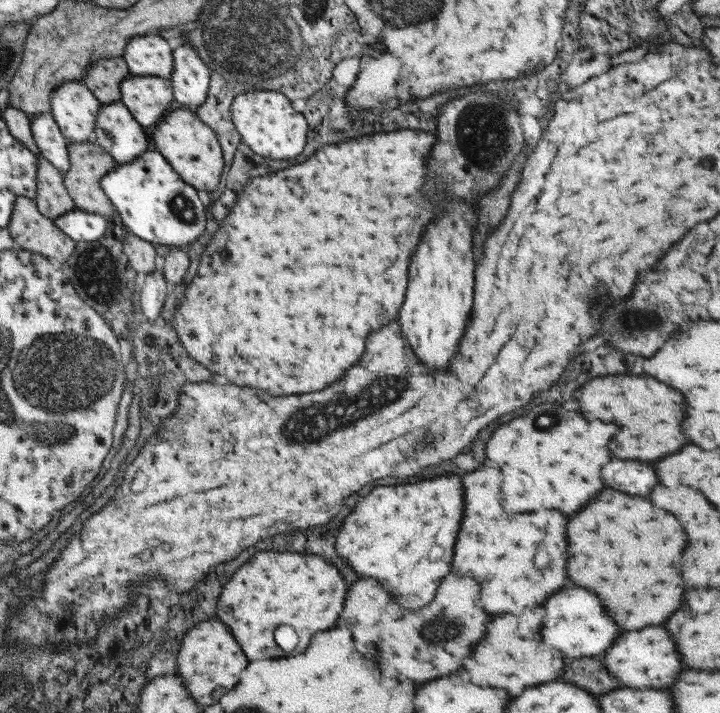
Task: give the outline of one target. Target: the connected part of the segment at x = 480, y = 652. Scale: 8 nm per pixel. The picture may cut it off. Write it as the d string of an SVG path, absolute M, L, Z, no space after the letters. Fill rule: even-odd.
M528 608L520 616L506 614L494 618L490 622L490 628L486 628L486 638L478 640L478 644L474 644L472 648L472 654L464 660L460 674L472 684L484 688L492 686L506 689L512 697L538 684L559 680L564 674L567 658L560 651L546 645L542 646L540 643L542 618L544 618L542 608Z

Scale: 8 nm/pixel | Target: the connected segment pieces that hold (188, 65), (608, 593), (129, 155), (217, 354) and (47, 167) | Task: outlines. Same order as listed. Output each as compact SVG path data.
M188 42L174 49L173 55L174 72L170 76L170 82L175 105L195 110L206 100L211 70Z
M612 488L592 500L568 524L568 574L578 586L594 588L612 618L624 630L638 630L666 622L686 600L682 554L688 544L676 516L654 506L648 498L630 496Z
M121 100L101 104L94 134L95 142L119 164L134 162L152 147L149 130L132 116Z
M414 130L362 136L358 140L348 140L344 144L328 144L320 148L314 156L310 156L304 164L274 172L264 178L254 178L238 196L236 204L232 206L230 218L226 218L222 222L222 228L214 234L212 246L208 244L208 248L204 250L198 274L186 288L186 298L182 298L178 308L180 312L176 312L174 328L182 338L182 346L190 350L189 355L208 370L230 378L230 382L238 386L262 388L266 392L272 392L272 396L316 392L344 376L346 368L354 366L360 360L366 336L386 326L390 320L398 316L398 306L402 306L404 302L404 292L408 284L410 254L414 254L416 246L420 244L420 236L430 224L430 220L438 216L436 200L426 200L426 196L422 194L428 172L428 156L436 142L436 134Z
M38 156L34 202L38 205L38 211L52 220L77 209L64 184L64 175L42 156Z

